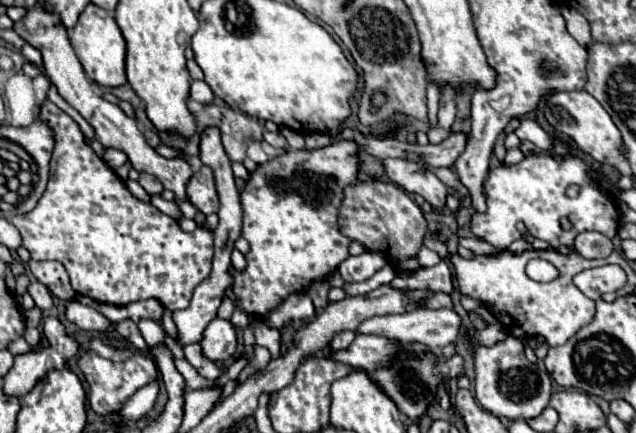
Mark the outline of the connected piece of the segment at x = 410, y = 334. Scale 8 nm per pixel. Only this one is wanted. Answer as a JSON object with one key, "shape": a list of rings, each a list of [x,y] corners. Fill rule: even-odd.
{"shape":[[[415,308],[415,310],[409,310],[405,314],[373,316],[373,318],[365,320],[365,322],[361,322],[361,326],[359,326],[359,332],[385,336],[385,338],[391,338],[391,340],[399,340],[403,344],[419,342],[419,344],[425,344],[431,350],[439,350],[439,348],[445,348],[447,344],[455,342],[459,330],[461,330],[461,316],[455,310],[449,310],[449,308],[441,308],[441,310]]]}

